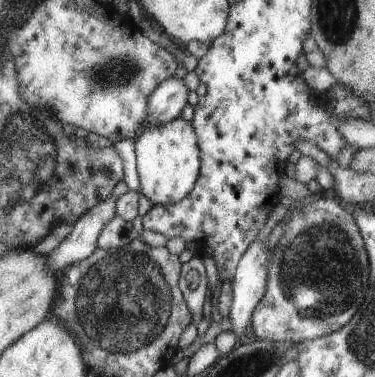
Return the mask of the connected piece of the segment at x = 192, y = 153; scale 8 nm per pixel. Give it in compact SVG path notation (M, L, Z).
M176 117L155 127L141 128L134 138L135 167L139 178L138 192L152 205L167 205L184 199L193 190L200 174L201 151L191 121Z

